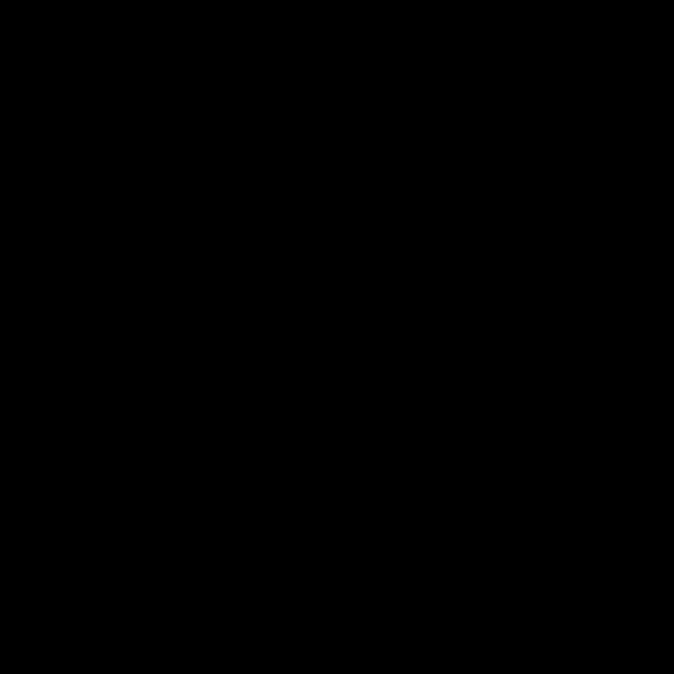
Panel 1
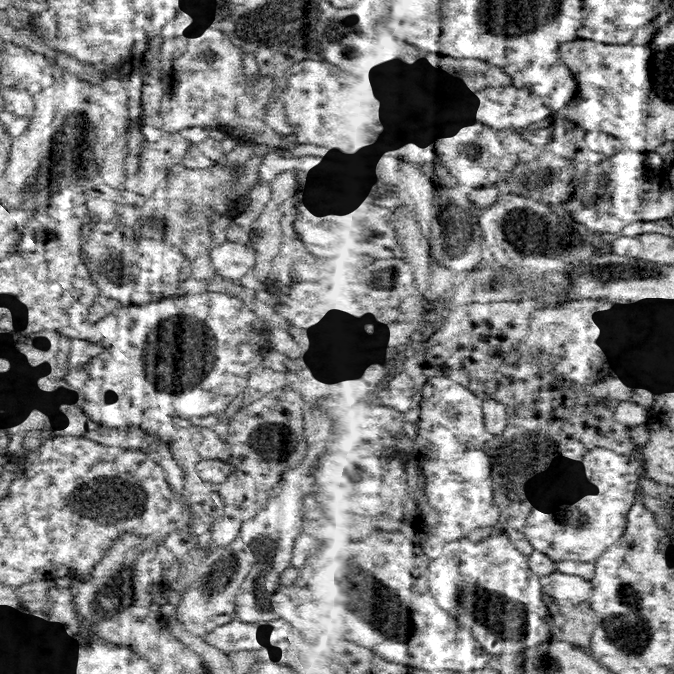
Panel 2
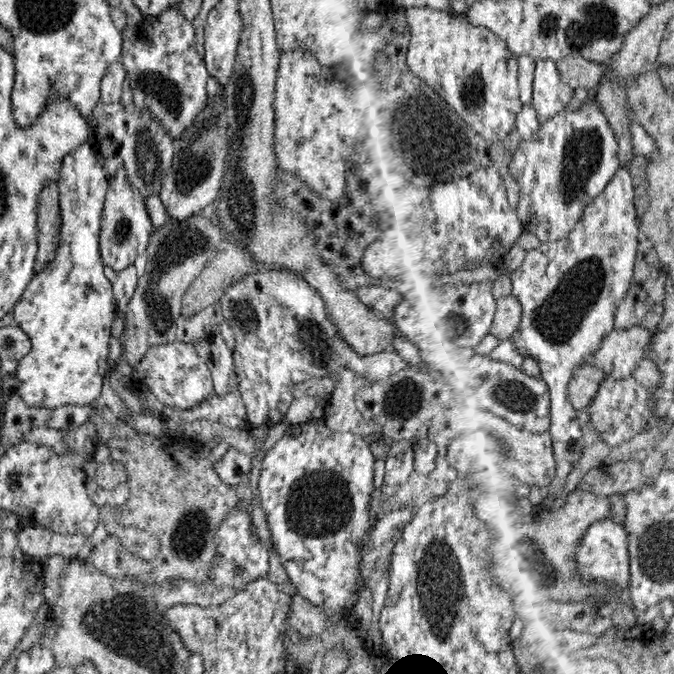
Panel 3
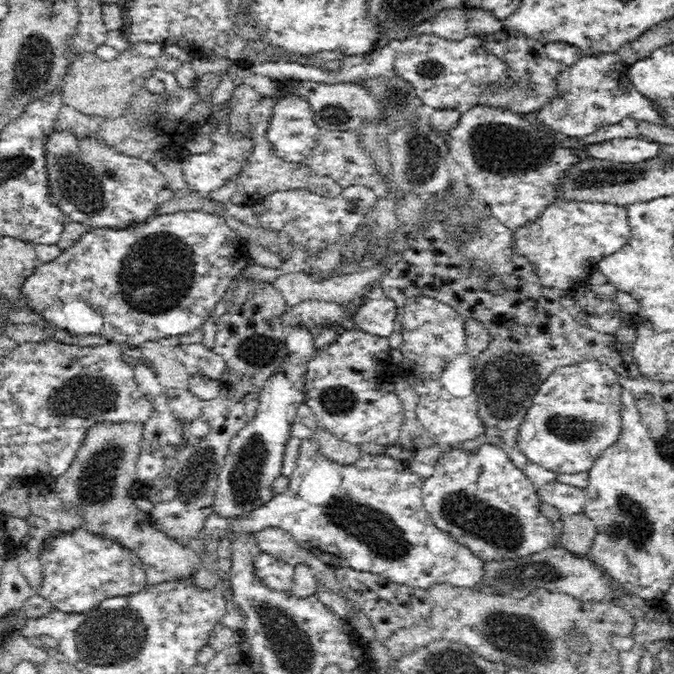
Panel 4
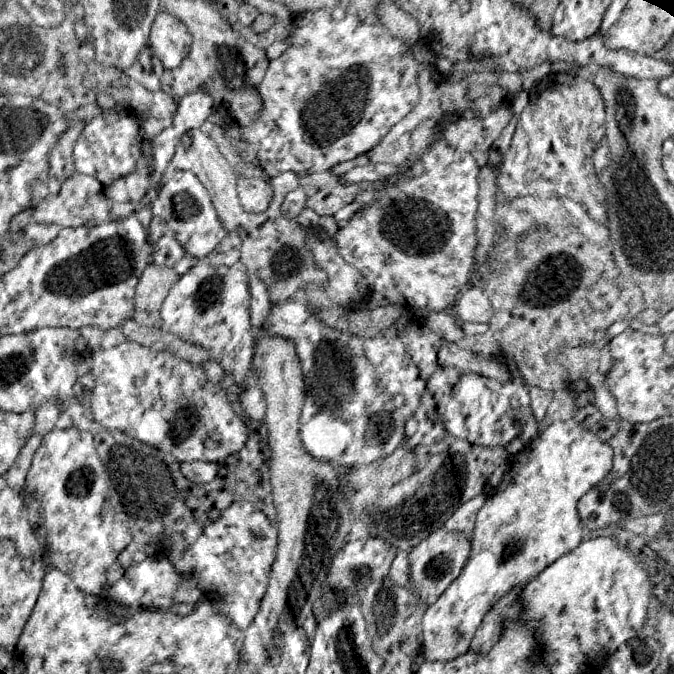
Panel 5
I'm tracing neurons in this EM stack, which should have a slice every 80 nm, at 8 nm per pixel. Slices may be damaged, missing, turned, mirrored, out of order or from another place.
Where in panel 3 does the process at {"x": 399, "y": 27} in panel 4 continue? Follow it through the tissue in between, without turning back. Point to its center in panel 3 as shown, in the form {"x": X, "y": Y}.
{"x": 48, "y": 227}

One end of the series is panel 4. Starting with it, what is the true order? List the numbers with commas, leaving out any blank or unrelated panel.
4, 2, 3, 5

